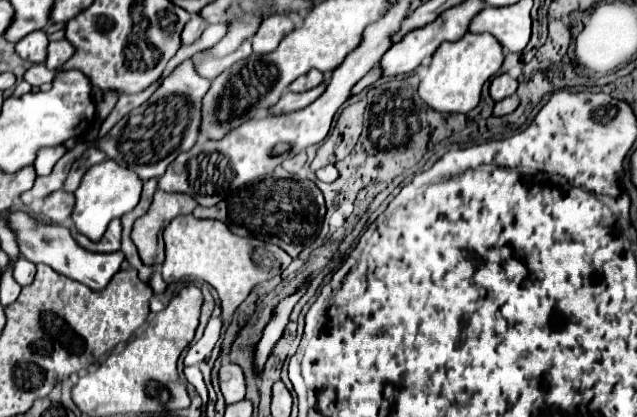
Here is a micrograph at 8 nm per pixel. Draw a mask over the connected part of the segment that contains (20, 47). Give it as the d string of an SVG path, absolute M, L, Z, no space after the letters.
M44 30L32 32L24 36L20 42L16 42L16 52L34 64L40 64L46 60L46 48L48 48L48 36Z

